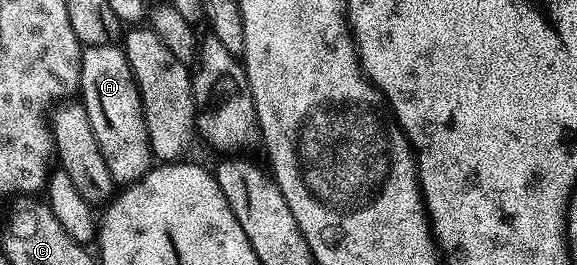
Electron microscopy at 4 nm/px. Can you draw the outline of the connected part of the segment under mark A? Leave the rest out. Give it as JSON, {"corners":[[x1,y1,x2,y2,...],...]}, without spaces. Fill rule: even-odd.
{"corners":[[121,45,85,47,80,76,80,101,88,112,88,120,92,124,96,144,100,144,104,164,108,164,108,172,118,184,140,181,152,168,152,155,138,85,134,83,132,70]]}

